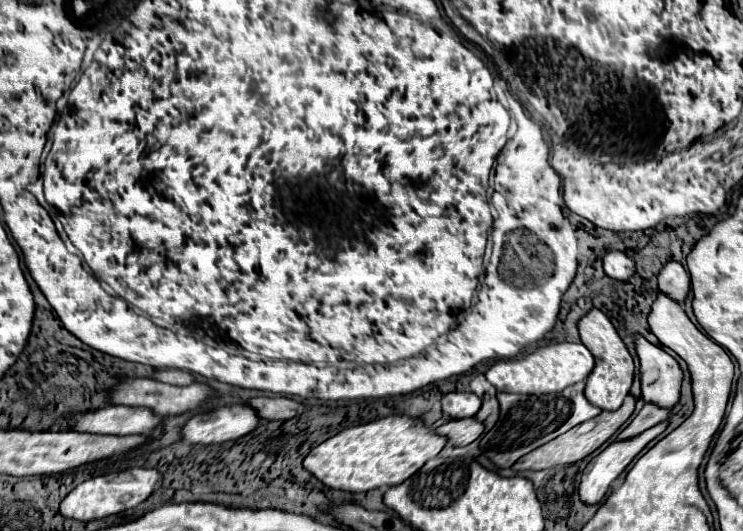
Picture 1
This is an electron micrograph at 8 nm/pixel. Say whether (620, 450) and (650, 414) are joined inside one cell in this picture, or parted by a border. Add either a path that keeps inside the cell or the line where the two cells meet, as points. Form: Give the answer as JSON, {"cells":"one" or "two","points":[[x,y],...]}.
{"cells":"two","points":[[615,441],[627,441],[627,439],[632,439],[656,427],[659,423],[668,420]]}

